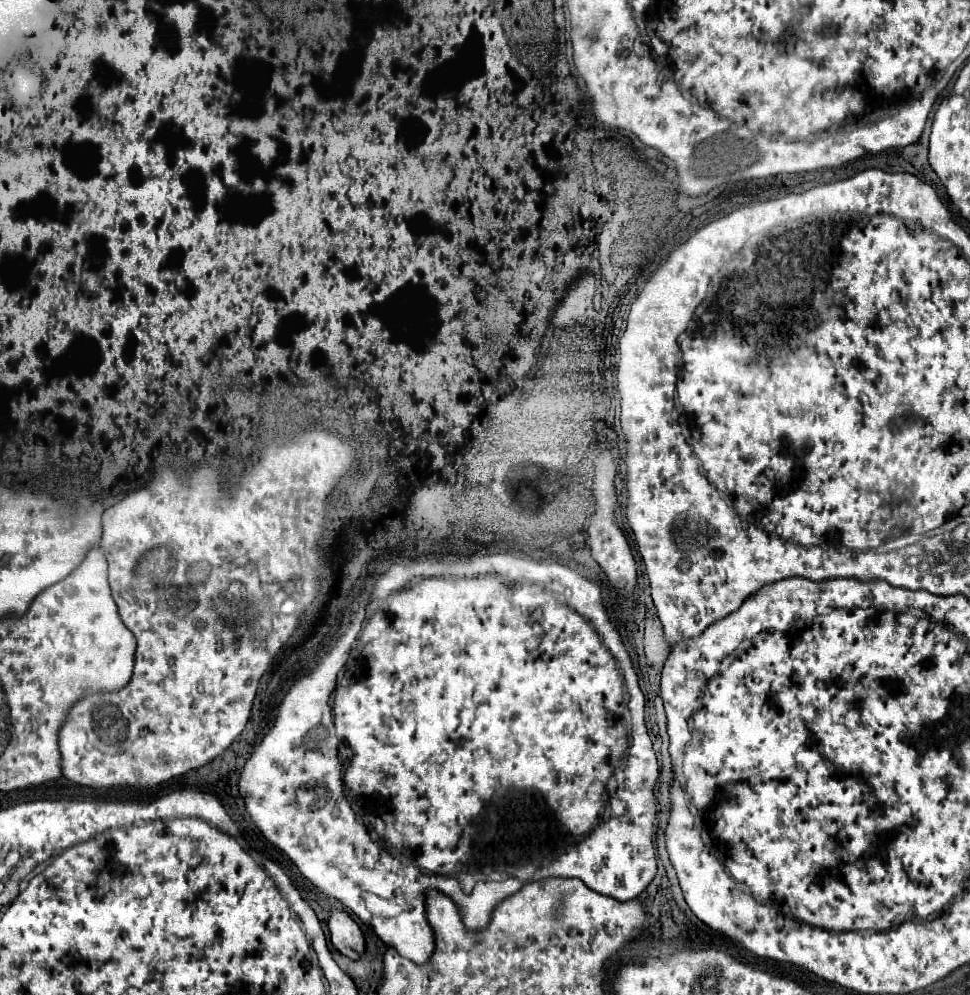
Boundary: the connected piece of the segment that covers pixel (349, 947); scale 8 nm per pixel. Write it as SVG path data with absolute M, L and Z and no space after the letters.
M333 910L327 926L329 926L331 942L341 954L349 956L351 960L357 960L363 954L363 950L365 950L363 932L347 912Z

